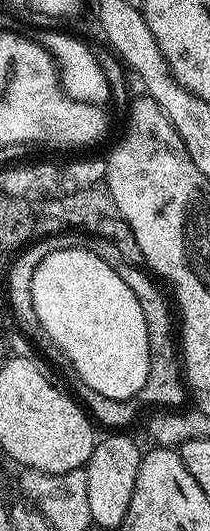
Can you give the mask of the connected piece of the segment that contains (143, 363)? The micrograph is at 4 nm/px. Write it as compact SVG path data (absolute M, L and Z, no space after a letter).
M86 247L59 249L51 257L43 257L39 269L35 269L35 281L31 281L31 297L35 313L39 313L43 329L47 329L47 337L71 361L76 378L108 399L136 399L143 385L147 385L149 372L147 321L143 321L143 309L135 301L135 293L127 289L123 277L103 257L95 257Z

